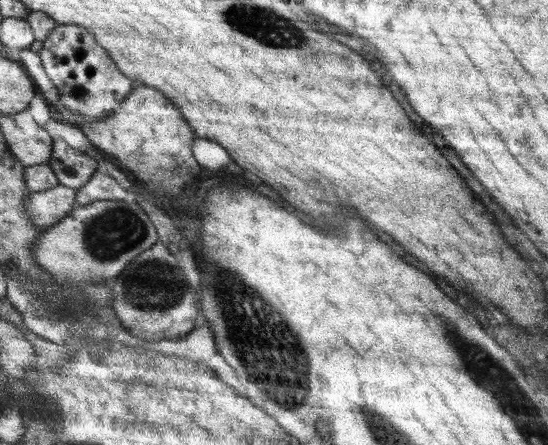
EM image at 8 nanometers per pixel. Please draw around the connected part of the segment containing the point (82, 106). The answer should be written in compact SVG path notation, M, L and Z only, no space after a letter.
M58 24L43 41L43 47L38 51L47 78L55 84L59 95L59 104L65 108L77 111L87 116L102 116L113 111L137 85L133 79L117 69L117 65L107 54L106 49L96 44L94 37L83 26L76 24Z

